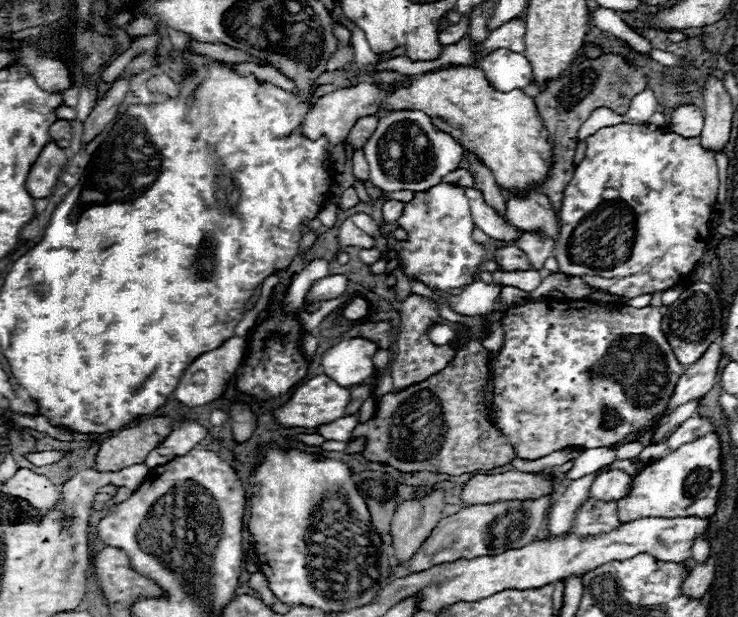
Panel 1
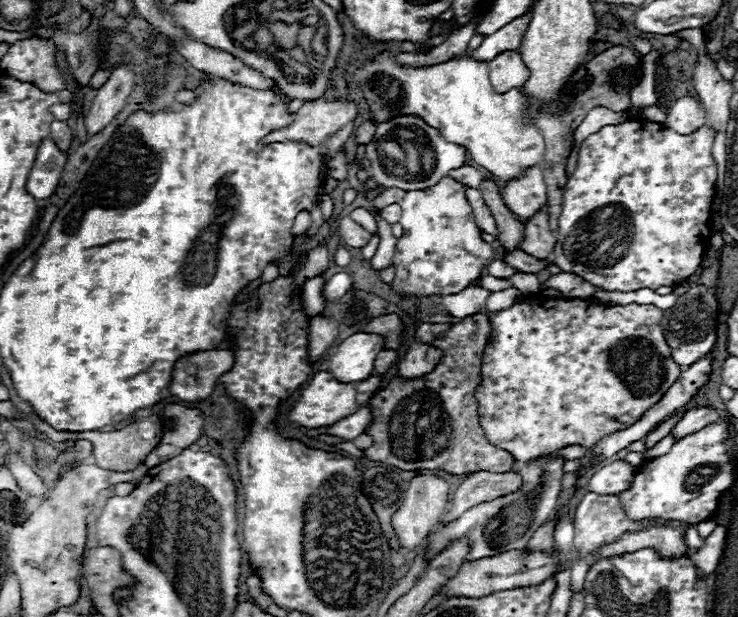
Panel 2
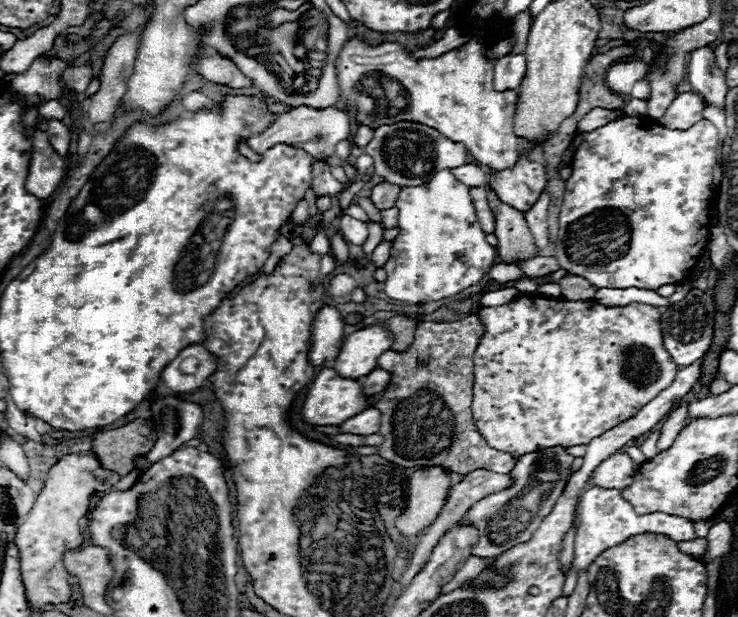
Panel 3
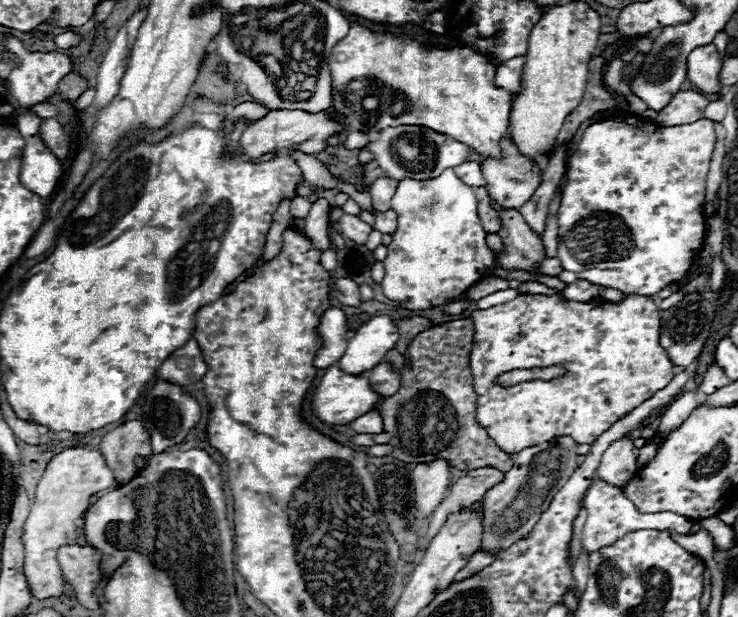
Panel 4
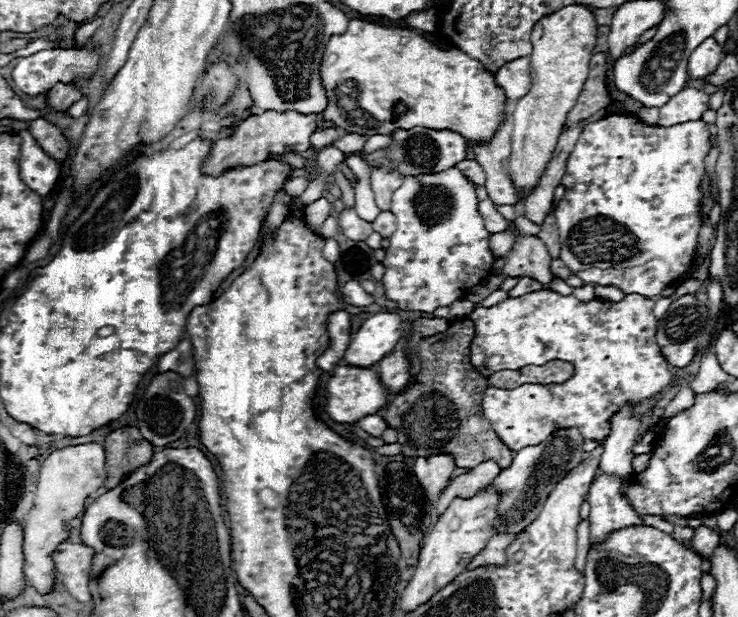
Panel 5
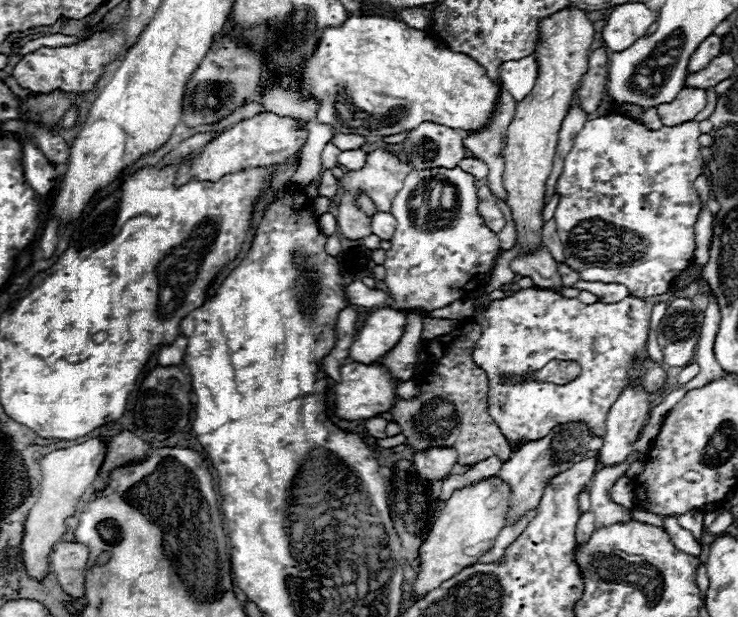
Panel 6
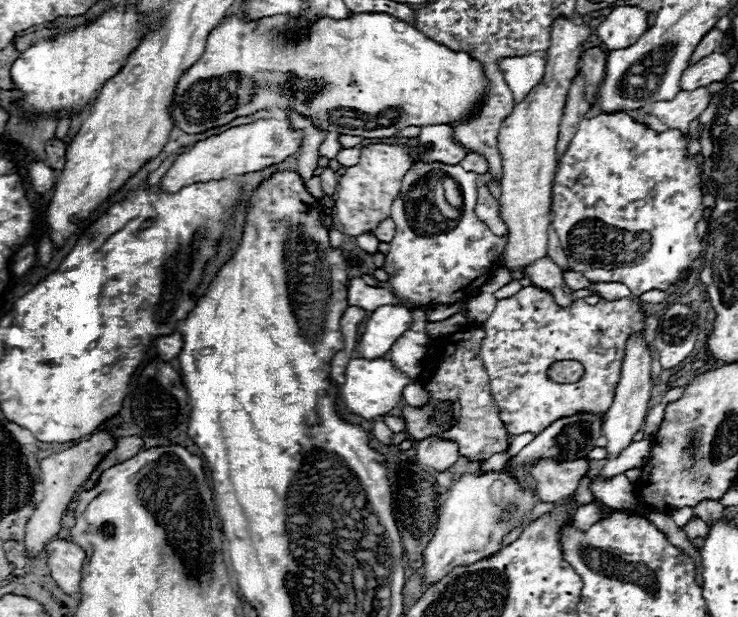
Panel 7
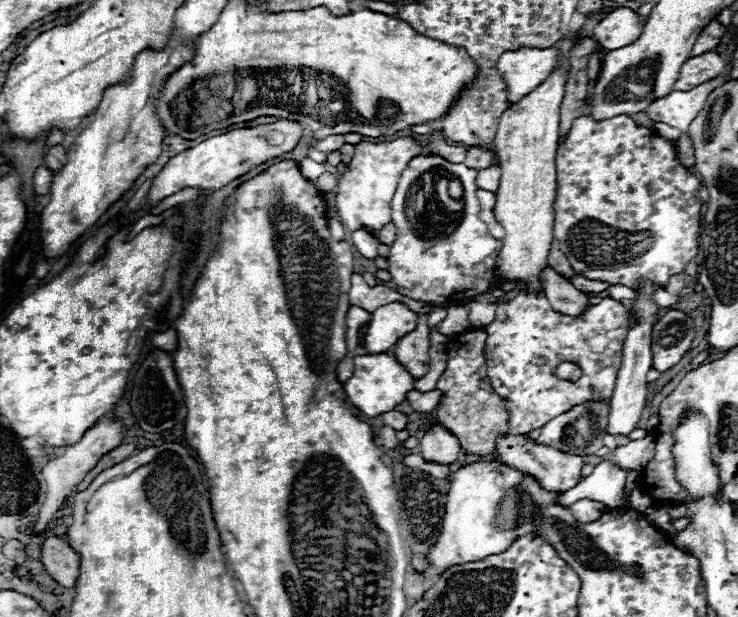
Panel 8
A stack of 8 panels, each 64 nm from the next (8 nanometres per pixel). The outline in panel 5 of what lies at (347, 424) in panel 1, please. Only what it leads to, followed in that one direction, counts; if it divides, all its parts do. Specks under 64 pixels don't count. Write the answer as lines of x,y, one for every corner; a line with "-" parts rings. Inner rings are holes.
378,414
360,418
360,426
362,426
364,432
368,432
368,434
372,434
372,436
376,436
376,438
380,438
382,432
386,430
386,422
384,422
384,418
378,416

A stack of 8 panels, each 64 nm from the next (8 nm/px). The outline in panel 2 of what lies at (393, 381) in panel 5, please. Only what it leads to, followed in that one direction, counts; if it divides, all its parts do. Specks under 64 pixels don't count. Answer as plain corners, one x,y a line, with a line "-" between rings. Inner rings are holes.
370,376
368,380
362,380
362,382
358,382
358,398
356,398
356,402
358,402
358,406
364,406
374,394
376,394
376,390
380,388
380,384
382,384
382,380
384,380
384,376

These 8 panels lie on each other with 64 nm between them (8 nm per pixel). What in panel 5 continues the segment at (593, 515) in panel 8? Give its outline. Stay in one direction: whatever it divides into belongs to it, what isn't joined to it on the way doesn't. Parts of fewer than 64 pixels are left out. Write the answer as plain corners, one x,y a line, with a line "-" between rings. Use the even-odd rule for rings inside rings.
580,520
578,524
578,552
576,552
576,568
580,570
580,574
584,574
584,562
586,562
586,554
590,548
590,520

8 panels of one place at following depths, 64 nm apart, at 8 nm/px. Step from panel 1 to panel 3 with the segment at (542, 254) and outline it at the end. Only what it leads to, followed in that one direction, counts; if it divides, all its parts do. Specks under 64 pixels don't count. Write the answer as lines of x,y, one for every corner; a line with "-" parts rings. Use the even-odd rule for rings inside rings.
548,186
542,190
542,194
538,196
538,200
534,202
534,206
530,210
524,212
524,218
528,222
528,228
536,240
538,250
544,250
548,246
548,206
550,206
550,192

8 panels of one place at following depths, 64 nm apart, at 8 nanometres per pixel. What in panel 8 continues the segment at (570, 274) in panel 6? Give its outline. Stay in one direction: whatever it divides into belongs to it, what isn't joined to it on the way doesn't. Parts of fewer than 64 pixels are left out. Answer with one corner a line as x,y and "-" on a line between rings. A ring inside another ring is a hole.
576,276
576,278
572,278
570,282
572,282
578,290
582,290
582,292
592,292
592,294
600,294
600,292
604,292
604,290
610,288
608,282
588,280
588,278
584,278
584,276

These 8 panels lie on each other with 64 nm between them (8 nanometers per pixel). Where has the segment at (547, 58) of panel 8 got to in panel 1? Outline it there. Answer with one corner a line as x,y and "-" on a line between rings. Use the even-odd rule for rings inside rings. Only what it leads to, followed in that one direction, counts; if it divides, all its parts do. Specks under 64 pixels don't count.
496,50
480,60
480,68
484,70
488,82
500,90
500,92
510,92
514,88
524,88
532,82
532,66
530,62
510,50

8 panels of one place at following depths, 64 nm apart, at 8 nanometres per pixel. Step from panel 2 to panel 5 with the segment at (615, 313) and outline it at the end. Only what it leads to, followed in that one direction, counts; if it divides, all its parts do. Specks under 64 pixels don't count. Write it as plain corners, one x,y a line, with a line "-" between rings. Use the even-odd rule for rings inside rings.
536,290
518,298
508,298
490,308
478,306
468,318
476,324
472,340
472,364
482,376
492,376
500,370
520,370
524,366
542,366
550,360
566,360
574,364
574,378
564,384
522,384
514,390
486,388
482,412
492,424
500,440
514,452
524,446
540,444
558,428
576,426
586,440
602,440
610,432
610,416
620,408
622,402
640,402
662,392
670,380
668,362
662,358
656,344
656,318
652,314
654,300
640,294
628,294
620,302
592,300
588,304
578,302
574,296
562,296
554,290

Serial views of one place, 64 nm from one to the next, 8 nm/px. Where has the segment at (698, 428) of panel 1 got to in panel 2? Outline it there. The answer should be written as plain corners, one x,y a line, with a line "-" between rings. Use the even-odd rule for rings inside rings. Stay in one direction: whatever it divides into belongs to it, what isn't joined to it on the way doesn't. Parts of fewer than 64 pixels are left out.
694,406
694,408
688,408
684,418
676,424
674,434
676,434
676,438
682,438
682,436
706,426
708,422
716,422
716,420
718,420
718,410
716,408
712,408
712,406

